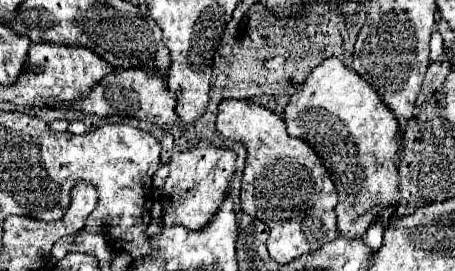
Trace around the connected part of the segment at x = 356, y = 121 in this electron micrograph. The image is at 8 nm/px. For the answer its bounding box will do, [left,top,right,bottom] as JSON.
[285,57,403,239]

